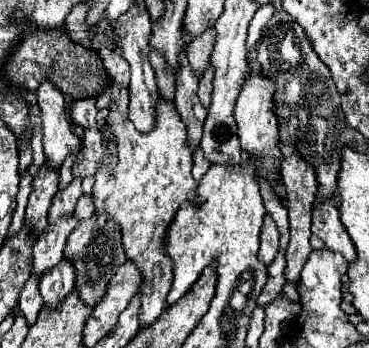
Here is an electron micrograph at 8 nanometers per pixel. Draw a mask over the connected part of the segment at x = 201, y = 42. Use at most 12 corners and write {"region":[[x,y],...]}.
{"region":[[213,29],[187,47],[187,59],[203,75],[213,51]]}

